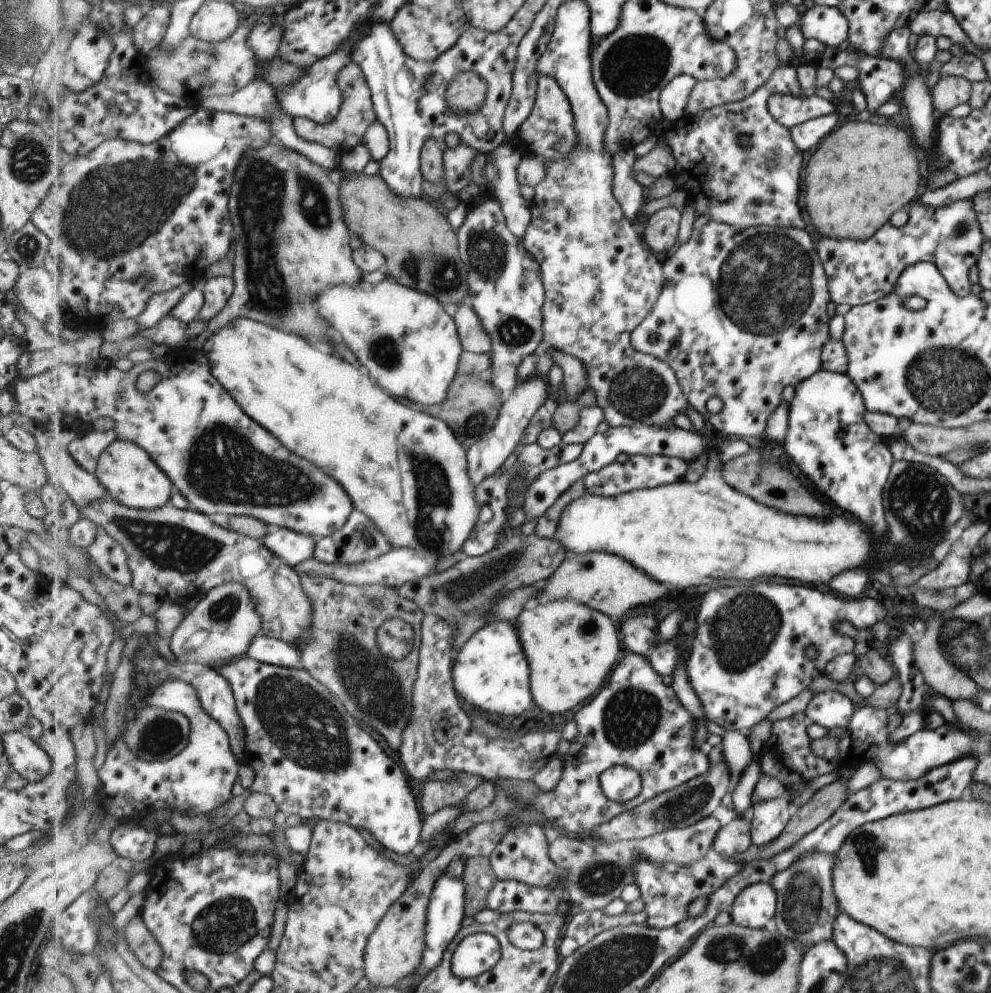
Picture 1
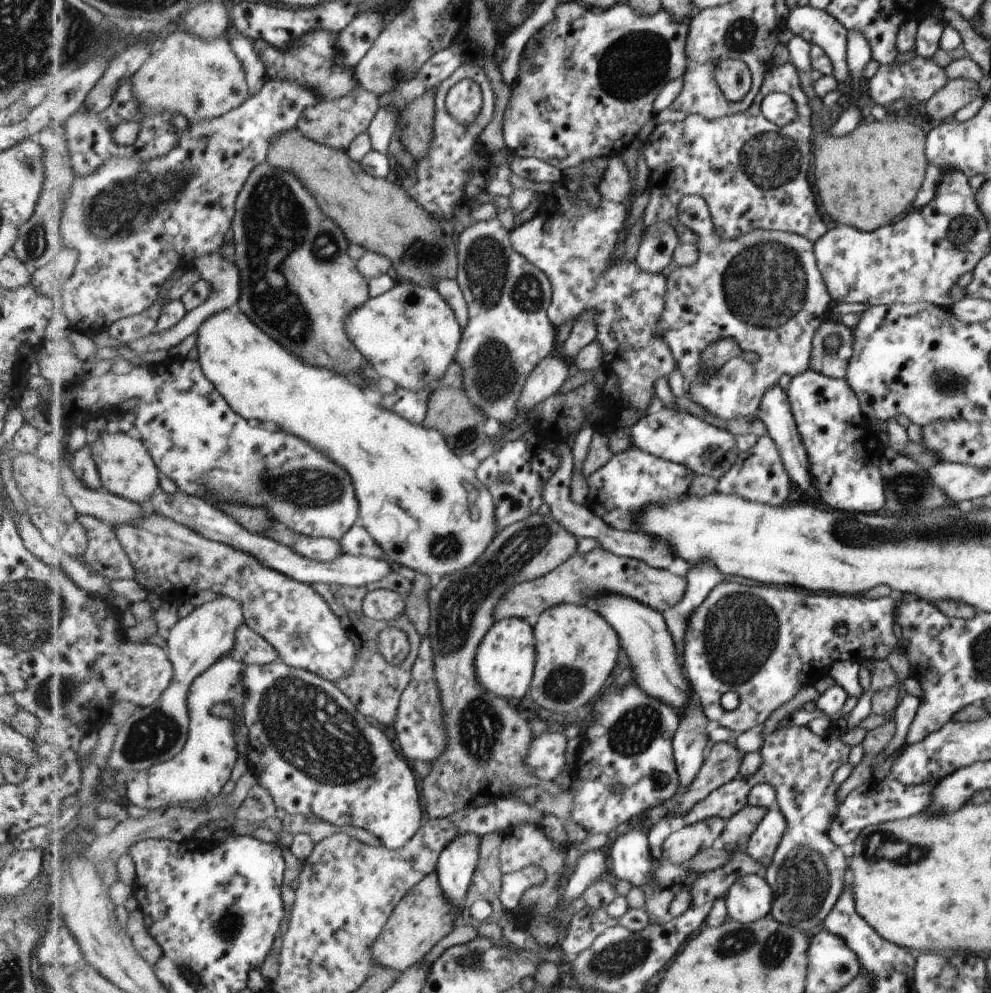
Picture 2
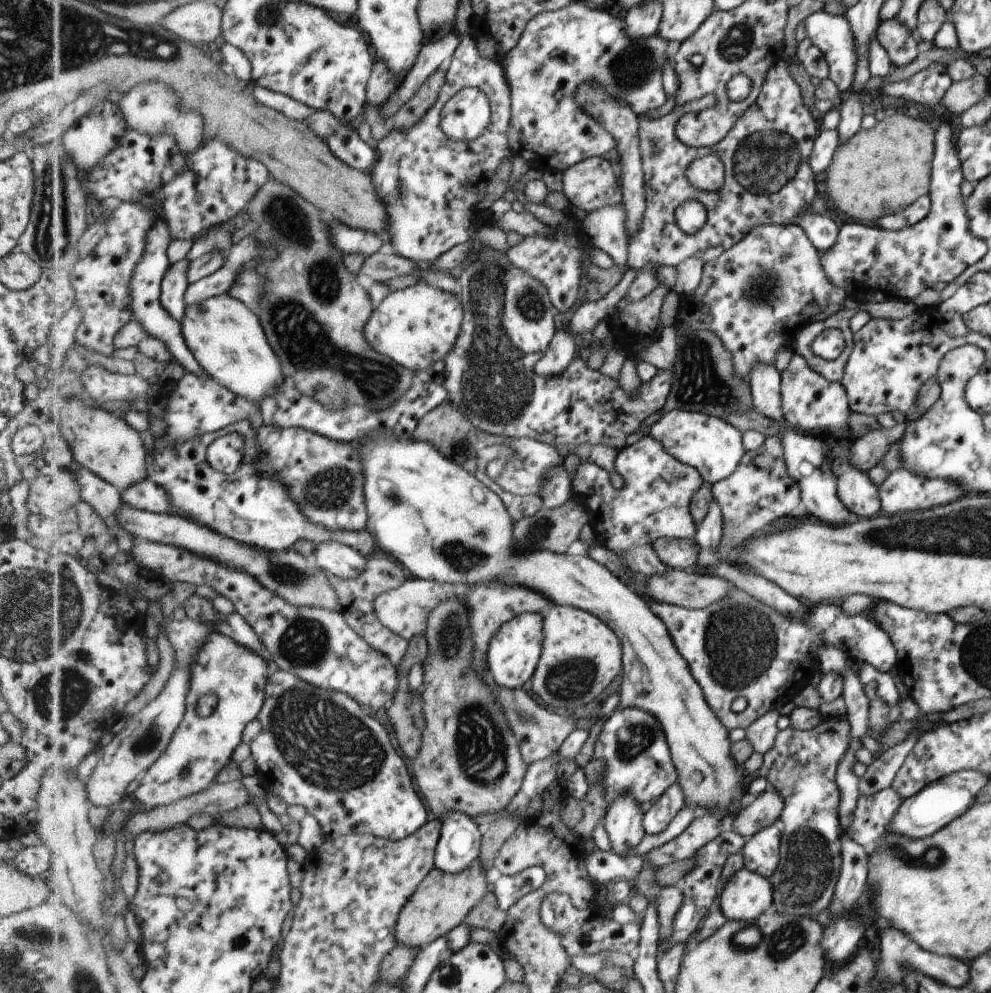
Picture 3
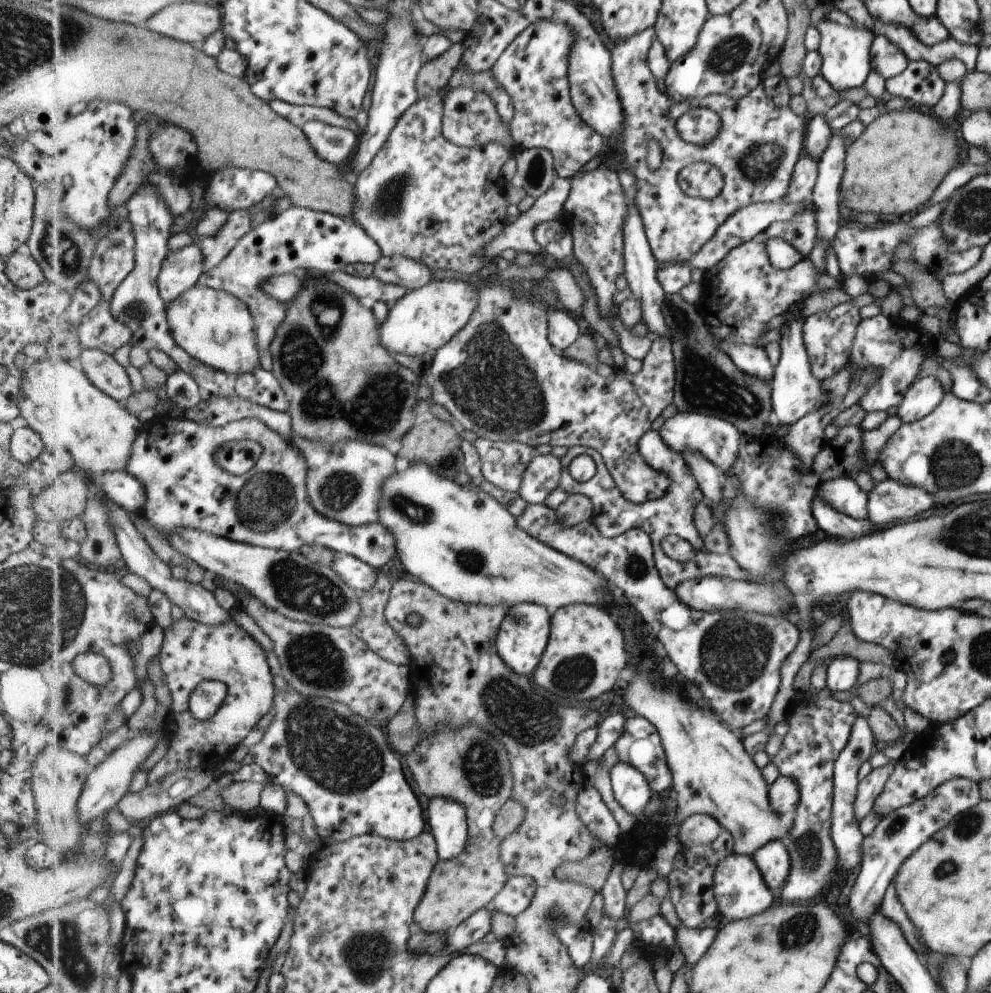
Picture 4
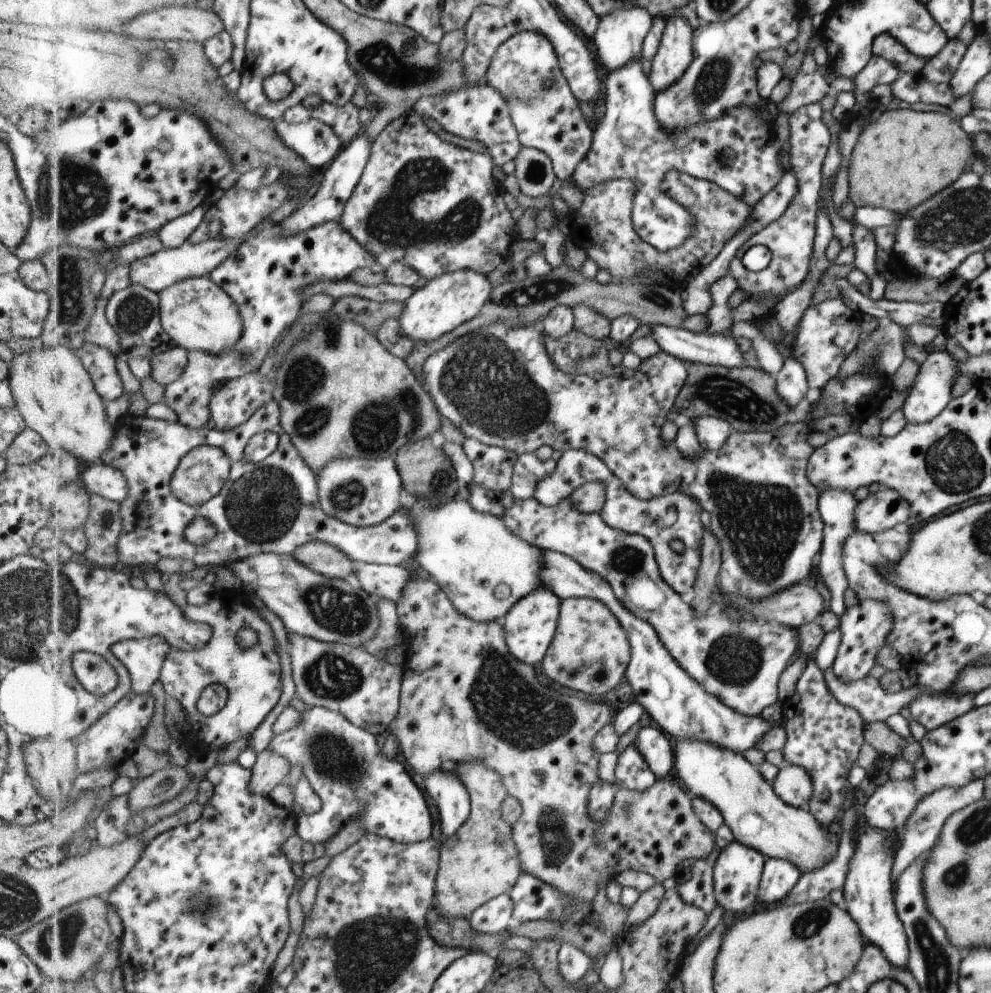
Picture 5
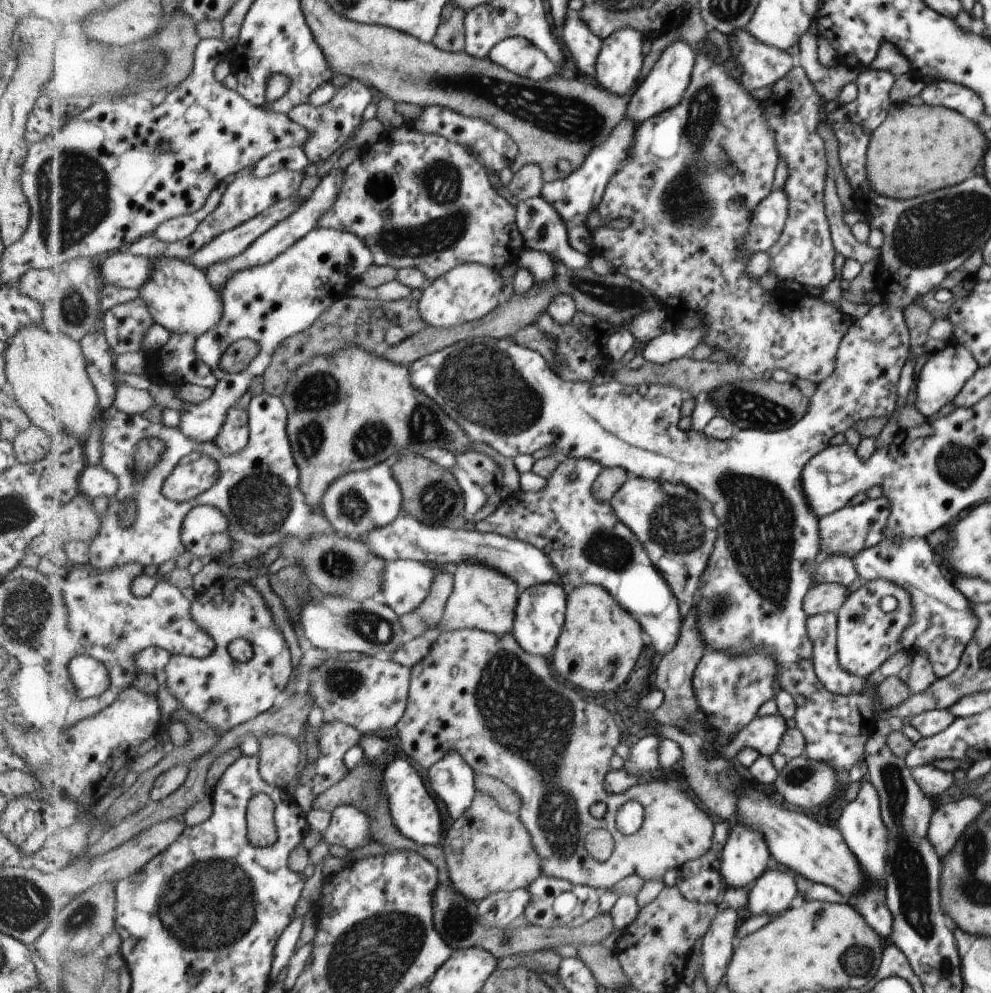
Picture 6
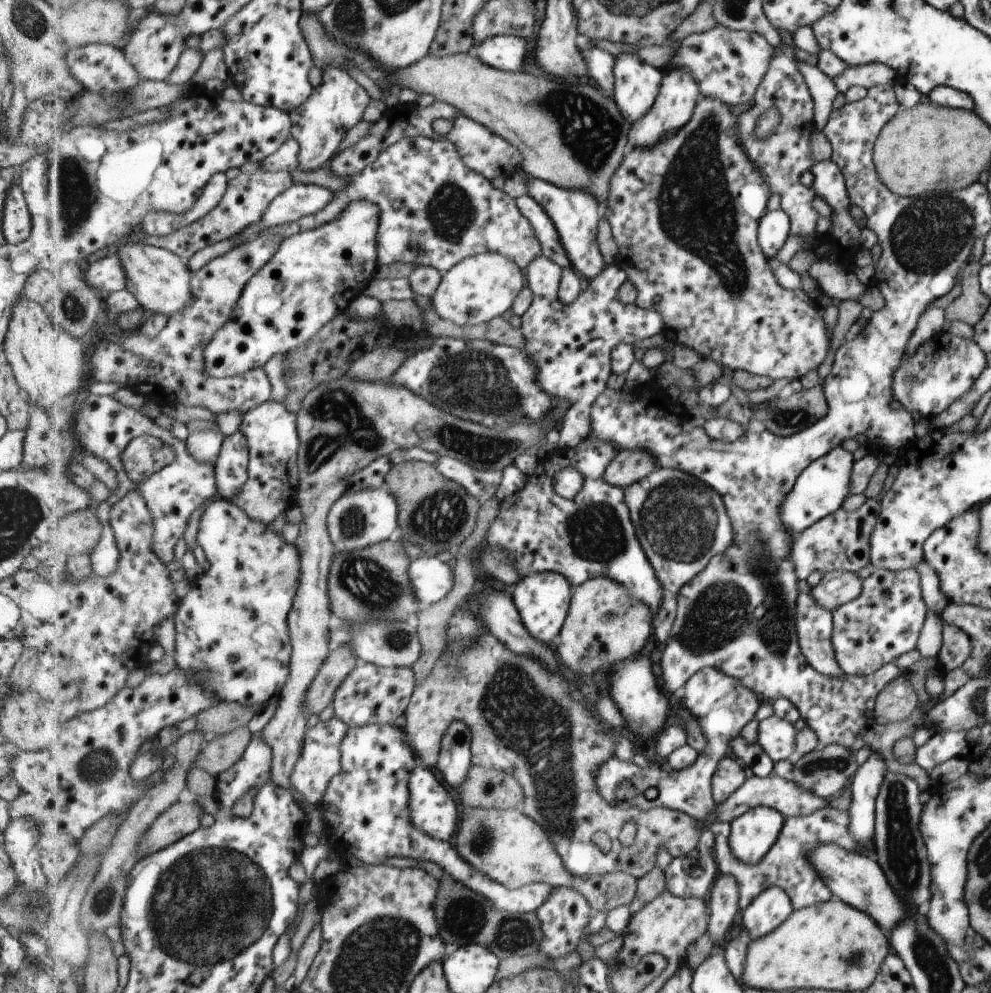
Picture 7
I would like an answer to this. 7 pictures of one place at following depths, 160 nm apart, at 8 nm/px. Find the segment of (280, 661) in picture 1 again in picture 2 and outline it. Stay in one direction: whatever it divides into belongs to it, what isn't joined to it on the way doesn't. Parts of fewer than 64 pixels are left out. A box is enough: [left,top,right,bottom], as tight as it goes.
[234,623,279,665]

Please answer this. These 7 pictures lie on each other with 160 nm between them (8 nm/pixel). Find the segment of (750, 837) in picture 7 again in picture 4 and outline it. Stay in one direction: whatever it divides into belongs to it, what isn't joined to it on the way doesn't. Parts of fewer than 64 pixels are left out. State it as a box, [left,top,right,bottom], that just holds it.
[714,853,776,920]

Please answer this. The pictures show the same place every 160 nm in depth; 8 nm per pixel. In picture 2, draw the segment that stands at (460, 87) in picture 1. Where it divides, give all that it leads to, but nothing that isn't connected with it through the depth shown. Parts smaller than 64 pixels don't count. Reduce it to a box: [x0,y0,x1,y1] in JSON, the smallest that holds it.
[401,61,497,221]

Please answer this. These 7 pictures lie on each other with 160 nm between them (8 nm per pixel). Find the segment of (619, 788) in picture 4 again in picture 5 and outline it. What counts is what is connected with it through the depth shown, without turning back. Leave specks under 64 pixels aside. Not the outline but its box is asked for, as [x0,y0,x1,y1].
[616,744,658,790]

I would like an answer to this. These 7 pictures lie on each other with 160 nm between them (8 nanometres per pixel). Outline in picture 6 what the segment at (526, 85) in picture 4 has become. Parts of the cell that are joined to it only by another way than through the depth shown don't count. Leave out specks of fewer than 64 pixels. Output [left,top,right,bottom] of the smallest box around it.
[490,36,557,81]

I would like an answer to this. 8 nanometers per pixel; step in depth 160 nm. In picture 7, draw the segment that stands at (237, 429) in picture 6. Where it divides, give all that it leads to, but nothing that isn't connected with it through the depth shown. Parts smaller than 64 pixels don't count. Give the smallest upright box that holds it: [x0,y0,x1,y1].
[216,430,250,501]

